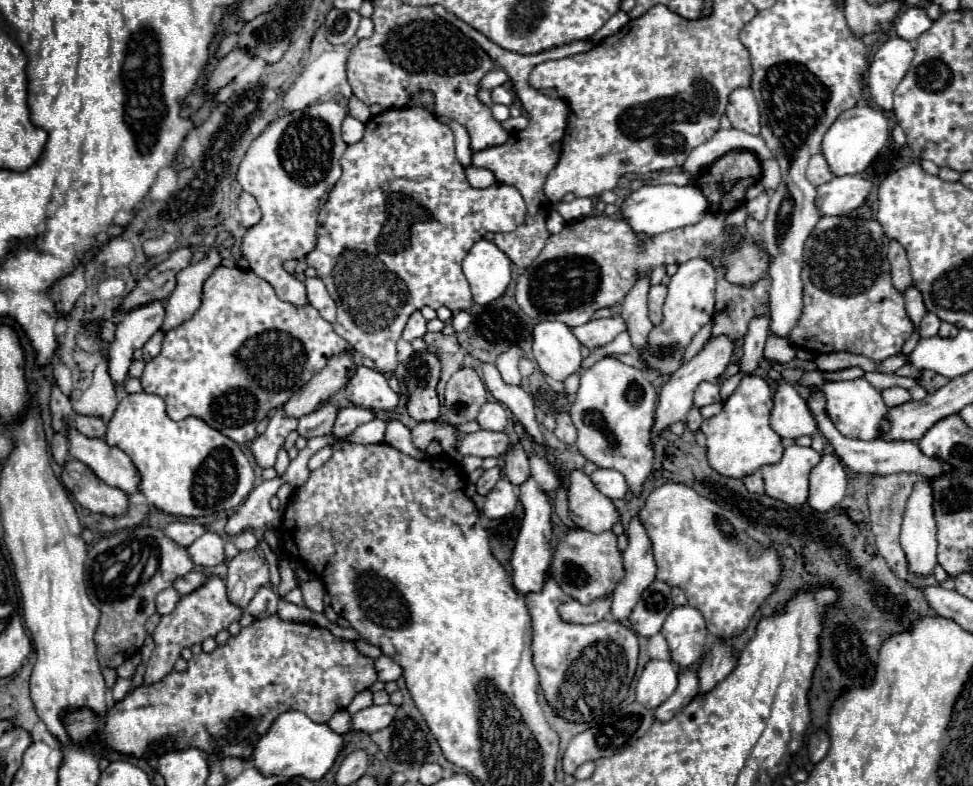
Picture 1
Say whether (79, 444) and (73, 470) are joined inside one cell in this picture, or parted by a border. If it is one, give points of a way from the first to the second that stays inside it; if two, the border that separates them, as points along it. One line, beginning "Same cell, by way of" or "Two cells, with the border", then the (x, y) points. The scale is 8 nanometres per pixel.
Two cells, with the border (71, 458), (81, 461), (84, 465), (88, 465), (104, 483), (117, 487), (127, 494)

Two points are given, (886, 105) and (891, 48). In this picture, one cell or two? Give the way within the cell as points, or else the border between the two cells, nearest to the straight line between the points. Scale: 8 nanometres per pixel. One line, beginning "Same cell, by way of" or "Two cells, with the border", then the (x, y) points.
Same cell, by way of (887, 100), (895, 75)

